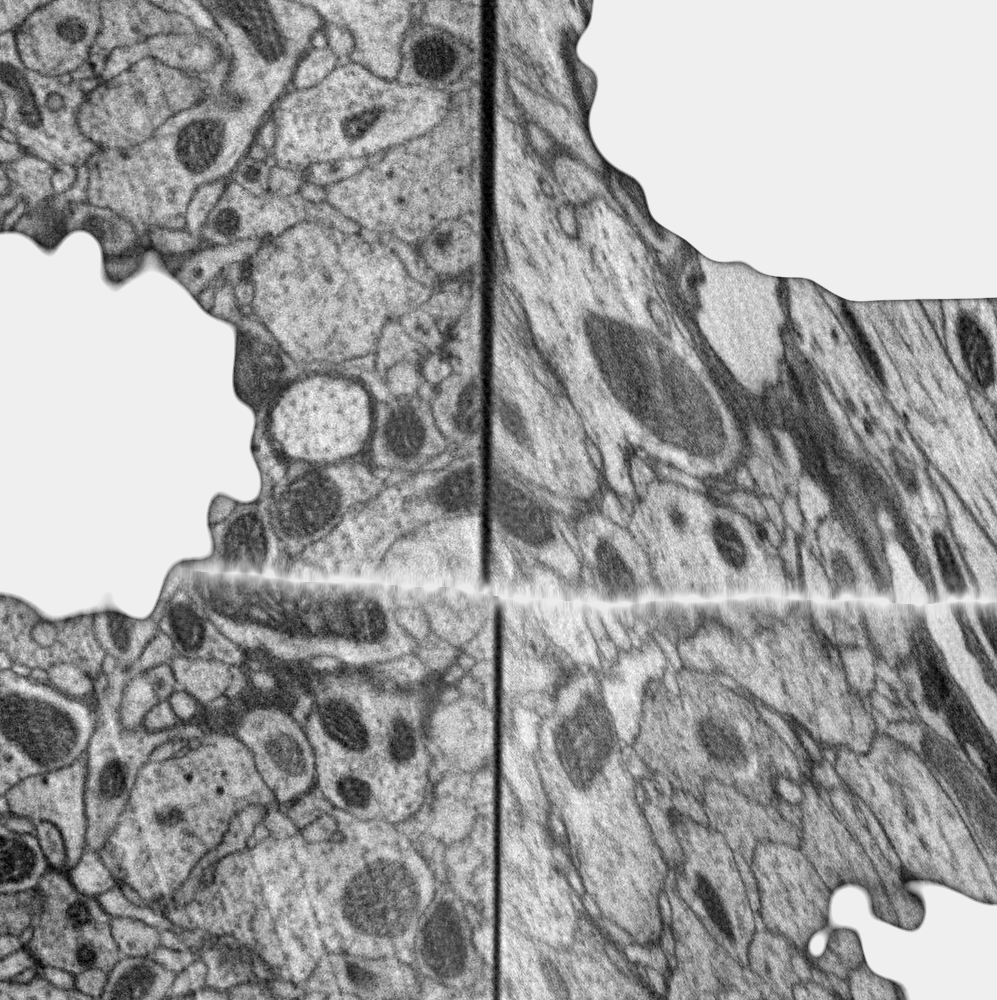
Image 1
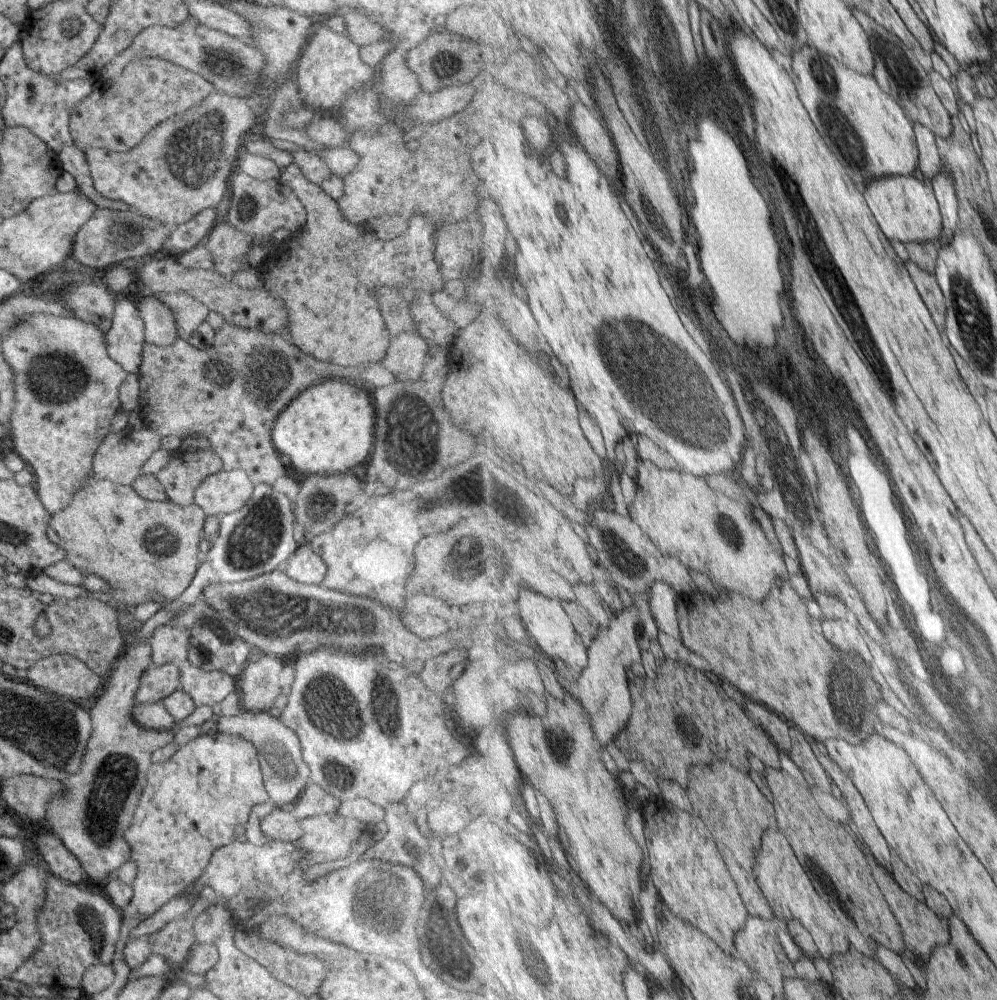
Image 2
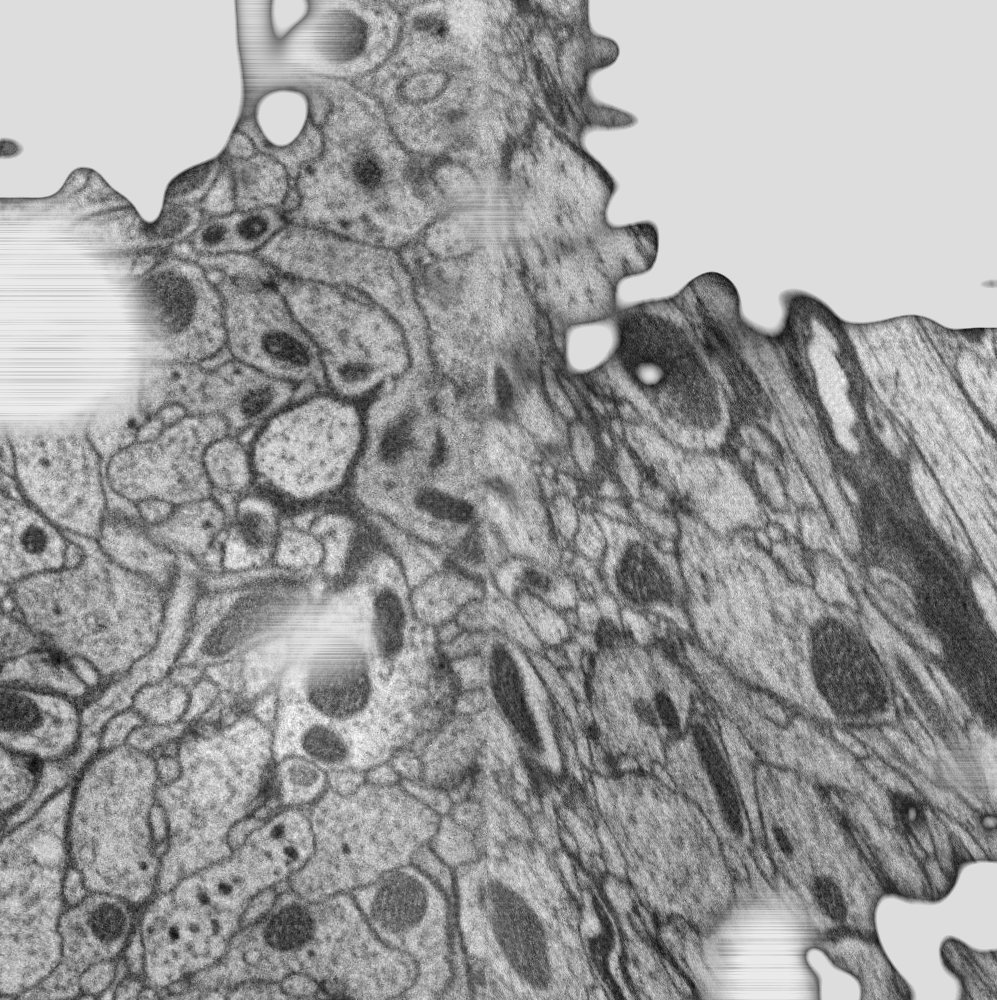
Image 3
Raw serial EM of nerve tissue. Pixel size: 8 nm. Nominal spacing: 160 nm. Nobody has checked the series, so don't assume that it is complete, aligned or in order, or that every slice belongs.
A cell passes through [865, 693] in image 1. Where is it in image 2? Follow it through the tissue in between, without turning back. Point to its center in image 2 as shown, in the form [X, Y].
[842, 635]

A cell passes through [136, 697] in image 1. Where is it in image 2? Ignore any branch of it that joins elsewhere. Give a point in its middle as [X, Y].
[159, 681]

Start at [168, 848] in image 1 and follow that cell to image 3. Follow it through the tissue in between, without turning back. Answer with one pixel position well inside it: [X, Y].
[224, 772]

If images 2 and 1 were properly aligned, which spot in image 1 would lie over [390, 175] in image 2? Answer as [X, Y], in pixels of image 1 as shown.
[384, 175]

